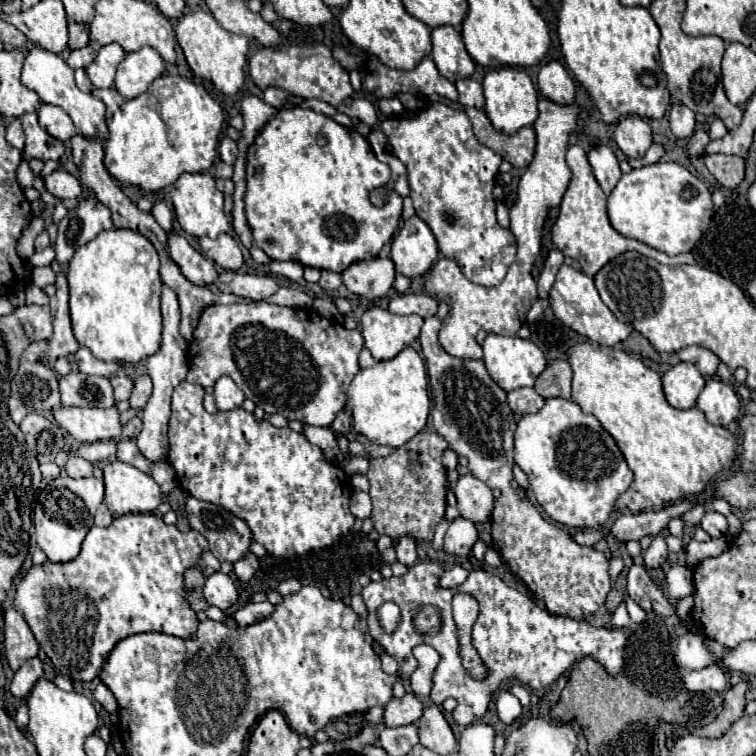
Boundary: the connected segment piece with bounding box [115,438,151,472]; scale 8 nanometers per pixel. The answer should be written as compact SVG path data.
M123 438L117 442L117 460L121 462L127 462L135 468L139 468L141 472L149 472L151 470L151 462L145 460L145 456L141 456L141 452L137 450L137 444L135 440L129 440L129 438Z

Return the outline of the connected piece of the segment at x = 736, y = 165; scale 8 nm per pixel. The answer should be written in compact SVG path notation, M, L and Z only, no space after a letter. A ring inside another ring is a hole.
M711 154L705 156L705 166L723 188L737 188L745 174L745 162L735 154Z

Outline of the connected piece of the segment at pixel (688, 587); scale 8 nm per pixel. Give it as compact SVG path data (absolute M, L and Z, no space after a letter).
M673 566L665 578L669 598L685 598L693 592L693 576L687 566Z

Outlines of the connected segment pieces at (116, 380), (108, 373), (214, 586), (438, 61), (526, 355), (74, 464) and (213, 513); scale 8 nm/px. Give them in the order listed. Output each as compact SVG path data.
M125 374L113 376L113 378L111 378L111 386L113 386L115 402L129 400L129 396L131 396L131 390L133 390L133 380L131 380L129 376L125 376Z
M79 348L75 352L75 360L77 360L77 366L81 372L85 374L93 374L93 376L105 376L105 378L111 378L119 368L121 364L117 362L103 362L99 358L95 358L87 348Z
M215 572L213 576L209 576L205 580L203 594L205 594L207 604L217 606L221 610L227 610L229 606L233 606L237 602L237 588L235 588L233 580L223 572Z
M437 26L431 30L431 58L441 76L449 82L469 78L475 70L473 58L465 52L461 34L453 26Z
M487 334L485 342L481 344L483 348L483 362L485 368L489 372L489 376L505 390L515 390L515 388L523 388L523 386L533 386L537 376L545 370L547 360L543 356L543 352L531 342L531 340L523 340L519 336L497 336L497 334Z
M71 458L65 466L67 474L71 478L85 478L85 476L93 476L93 464L87 462L85 458Z
M193 496L187 498L185 510L191 528L207 538L209 550L221 562L225 560L237 562L249 552L253 536L245 520L237 518L235 514L231 514L221 506L215 506L211 502L201 502Z

